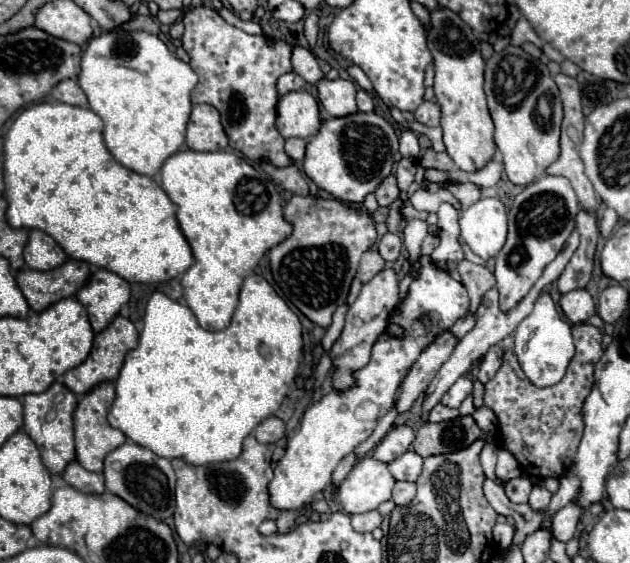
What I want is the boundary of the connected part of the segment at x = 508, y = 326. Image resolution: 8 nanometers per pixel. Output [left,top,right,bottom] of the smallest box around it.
[423,232,579,420]

